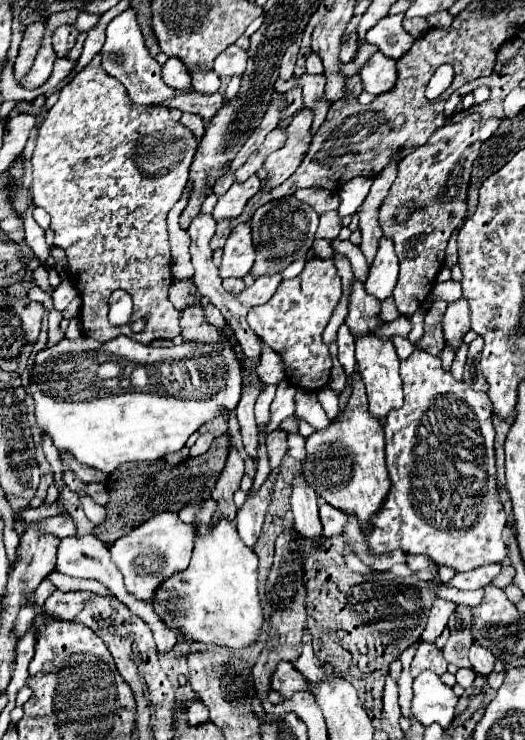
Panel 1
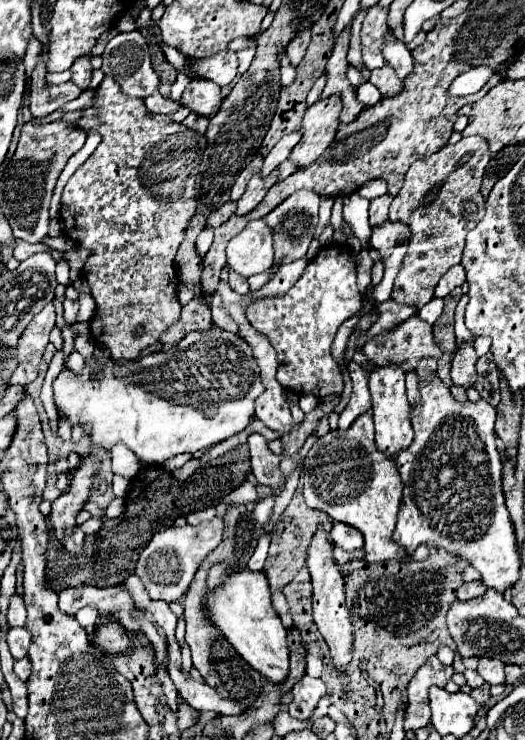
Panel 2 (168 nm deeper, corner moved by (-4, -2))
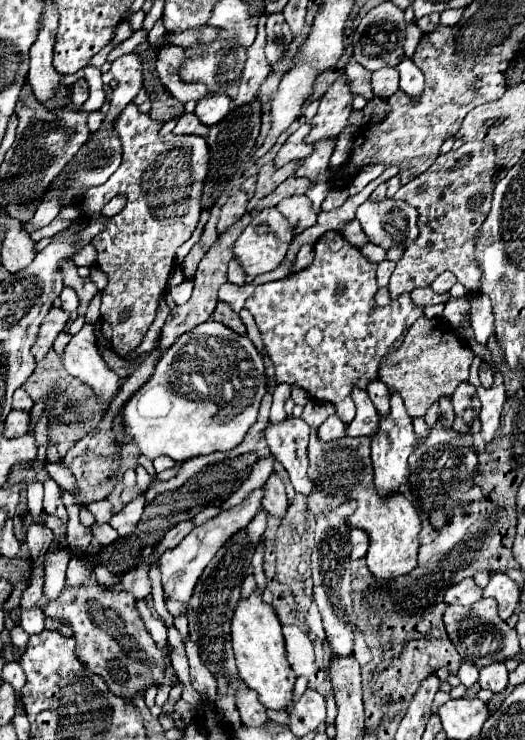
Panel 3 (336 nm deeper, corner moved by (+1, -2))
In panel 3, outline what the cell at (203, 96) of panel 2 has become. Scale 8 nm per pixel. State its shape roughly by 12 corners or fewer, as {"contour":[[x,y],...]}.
{"contour":[[205,96],[197,102],[197,118],[215,126],[231,112],[229,96]]}

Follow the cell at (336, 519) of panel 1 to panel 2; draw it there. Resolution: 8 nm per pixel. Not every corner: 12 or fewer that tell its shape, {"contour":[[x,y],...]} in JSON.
{"contour":[[340,522],[332,524],[330,540],[344,548],[362,548],[362,534]]}

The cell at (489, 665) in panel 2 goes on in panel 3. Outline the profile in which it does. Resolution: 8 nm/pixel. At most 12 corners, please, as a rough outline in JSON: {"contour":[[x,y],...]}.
{"contour":[[503,662],[483,666],[479,686],[491,692],[507,688],[507,668]]}

